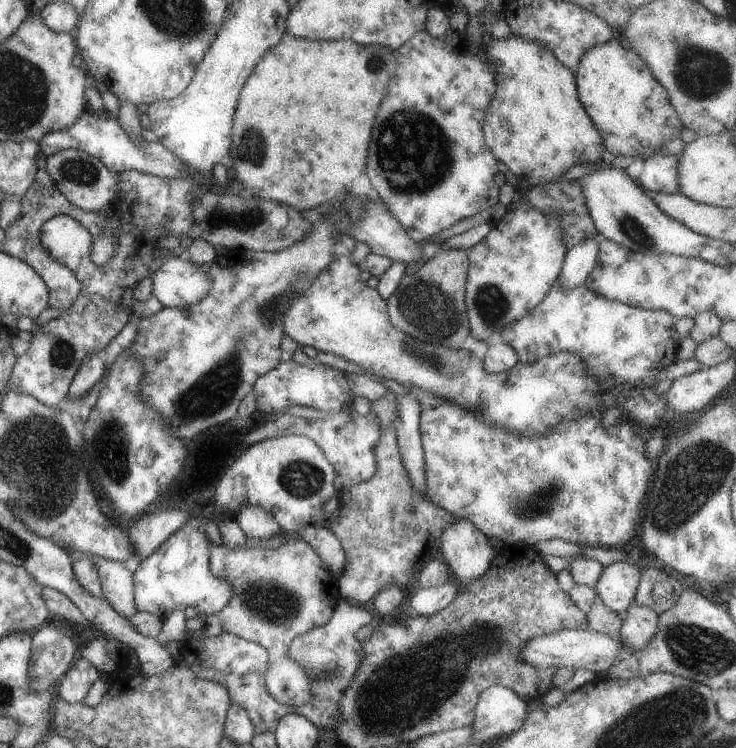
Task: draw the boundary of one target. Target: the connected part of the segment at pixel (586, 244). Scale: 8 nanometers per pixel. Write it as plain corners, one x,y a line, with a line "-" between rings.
586,239
568,249
557,283
565,289
573,289
584,283
597,263
599,244
596,239

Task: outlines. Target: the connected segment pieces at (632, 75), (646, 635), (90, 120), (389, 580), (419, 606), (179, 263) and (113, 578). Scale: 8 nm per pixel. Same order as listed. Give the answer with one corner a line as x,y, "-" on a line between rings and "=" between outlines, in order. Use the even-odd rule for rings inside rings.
614,38
604,44
592,47
579,62
575,81
578,96
584,110
601,132
602,144
608,157
634,156
644,161
654,156
658,149
668,140
679,137
685,126
678,113
669,103
668,91
654,78
644,59
634,51
624,48
=
634,604
627,608
628,615
623,620
619,636
630,650
625,655
636,650
642,650
653,639
659,623
659,614
648,607
639,607
=
86,110
78,122
70,125
70,128
49,132
39,140
37,146
46,156
67,148
82,149
98,157
98,160
101,160
102,164
105,164
115,175
132,169
159,177
184,177
187,174
187,166
172,155
162,143
146,141
144,138
130,138
107,110
100,115
=
389,390
382,398
371,403
371,412
375,414
380,431
380,438
374,447
376,470
366,482
357,484
343,494
342,504
332,517
332,531
340,540
346,555
345,568
338,578
336,587
342,598
361,606
383,587
398,585
404,588
417,580
418,572
422,570
424,563
434,559
438,554
438,542
441,541
442,531
455,520
448,511
444,511
412,488
397,445
395,428
398,407
397,396
=
452,579
437,587
419,589
411,598
412,610
423,616
432,616
444,610
456,598
461,586
=
170,257
167,261
160,262
153,270
151,277
153,280
152,295
156,296
163,307
182,307
201,301
211,289
211,280
207,275
209,265
197,265
189,257
=
88,555
96,565
103,597
123,617
130,618
138,612
134,604
133,572
122,561

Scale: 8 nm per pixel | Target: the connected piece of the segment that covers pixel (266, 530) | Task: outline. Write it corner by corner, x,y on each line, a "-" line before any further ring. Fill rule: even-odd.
248,503
242,505
233,518
248,538
267,541
280,535
281,528
276,519
260,505

